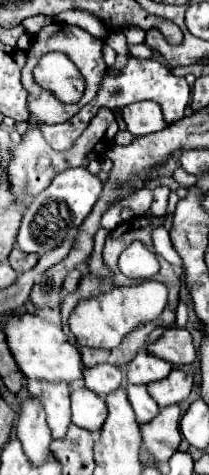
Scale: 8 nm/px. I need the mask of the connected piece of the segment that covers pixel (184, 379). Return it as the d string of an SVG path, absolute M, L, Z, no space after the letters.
M173 368L167 378L155 384L147 384L147 390L153 396L153 400L159 404L159 408L183 402L189 396L191 388L193 388L193 378L179 368Z

